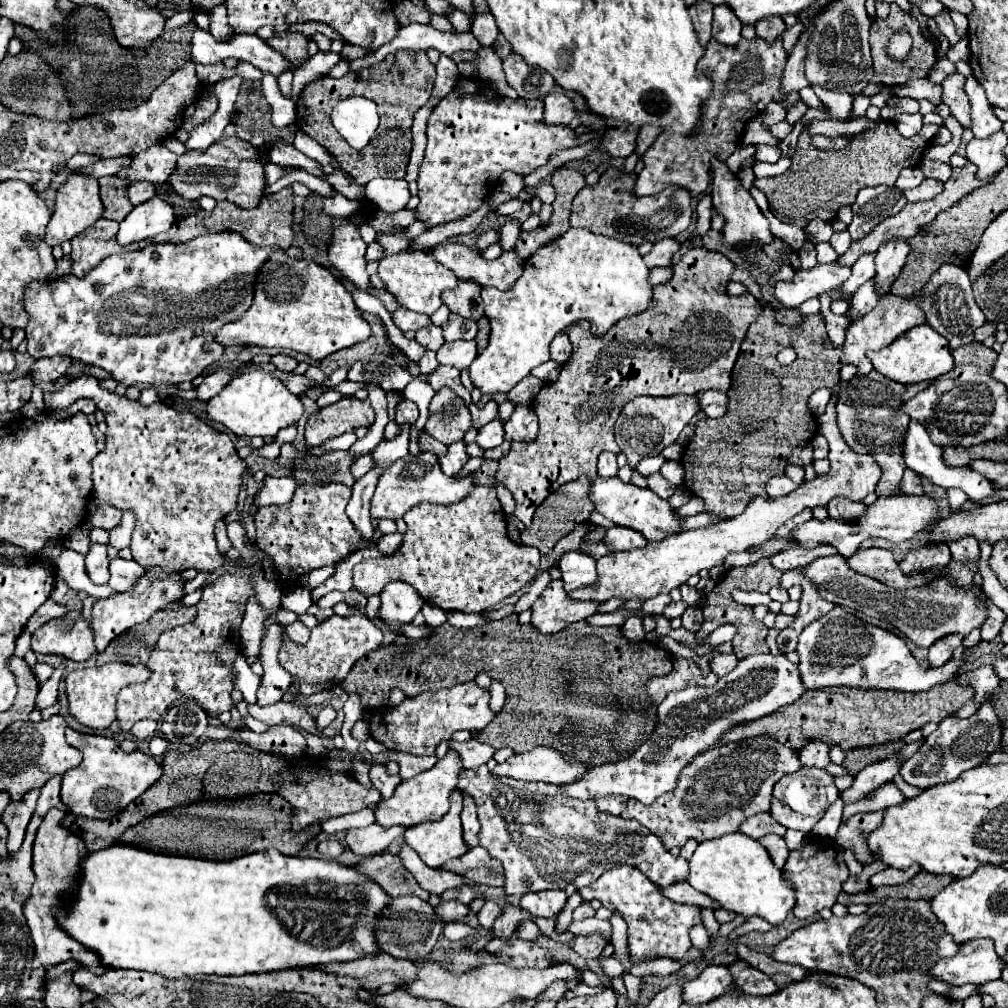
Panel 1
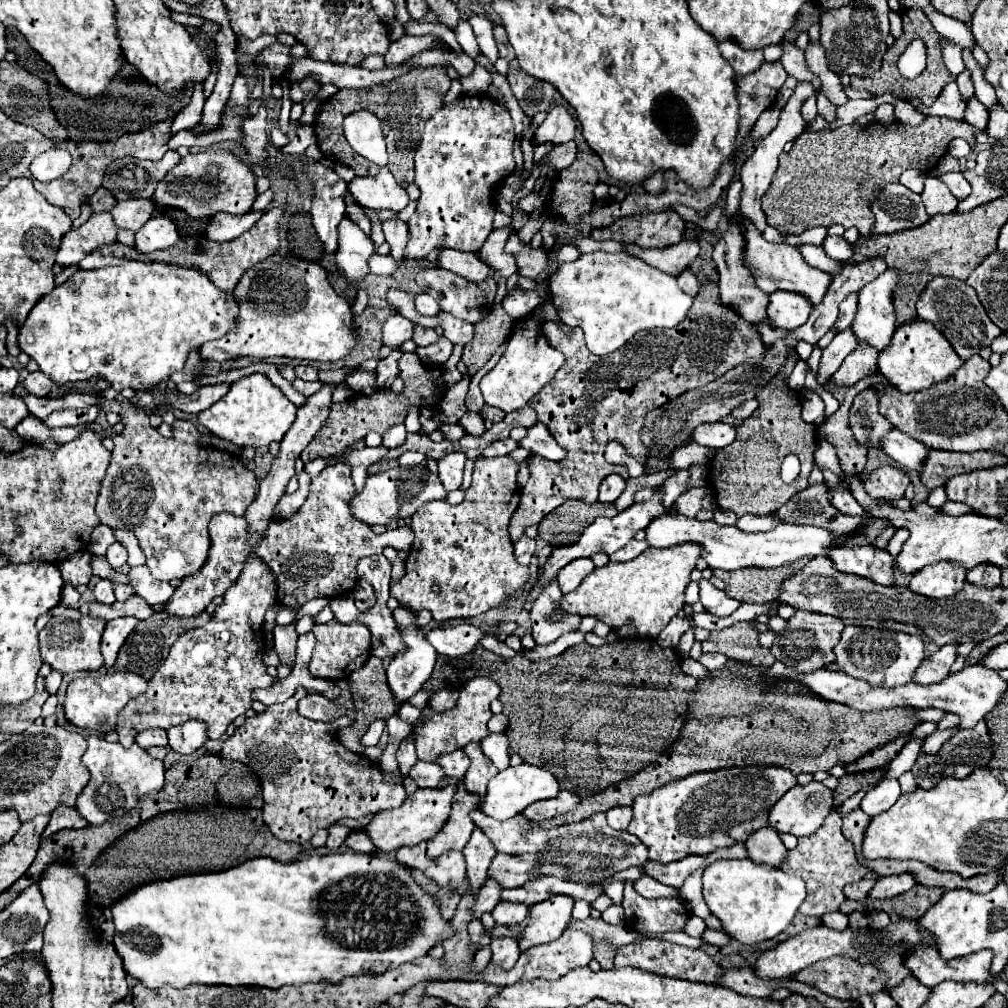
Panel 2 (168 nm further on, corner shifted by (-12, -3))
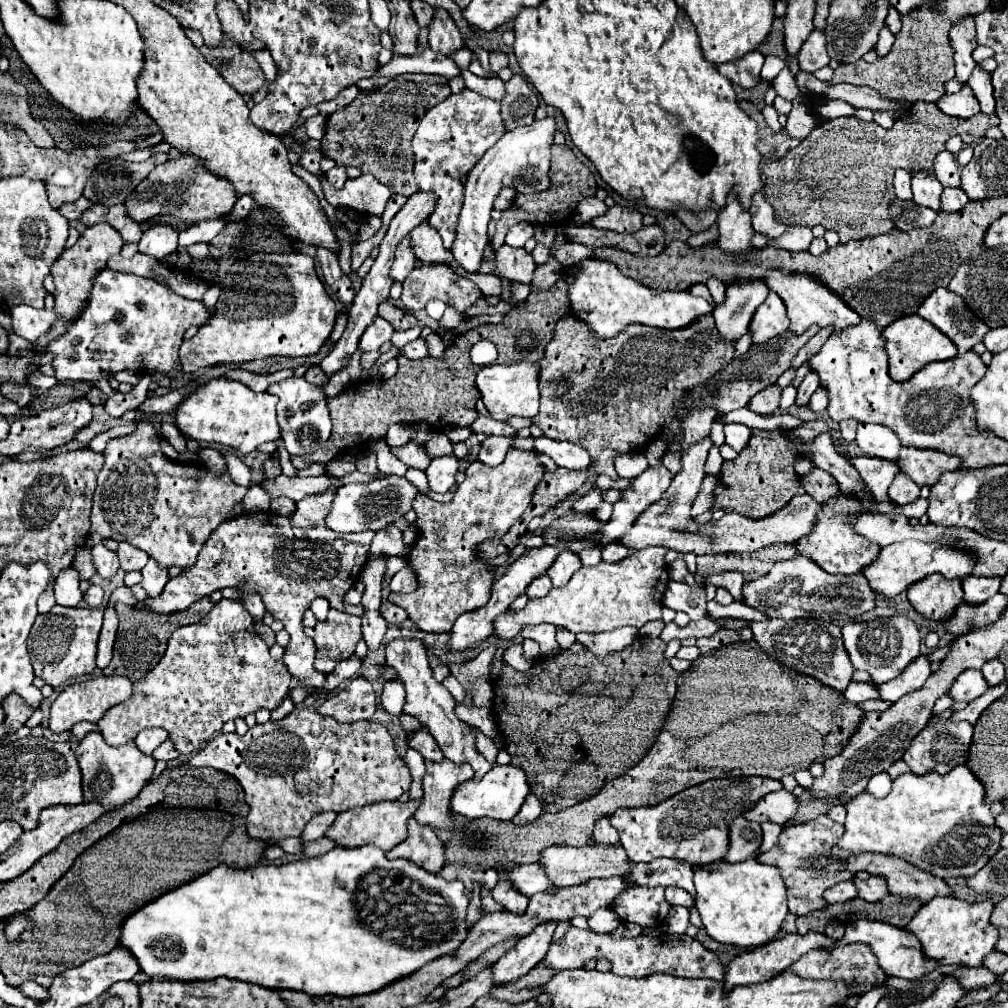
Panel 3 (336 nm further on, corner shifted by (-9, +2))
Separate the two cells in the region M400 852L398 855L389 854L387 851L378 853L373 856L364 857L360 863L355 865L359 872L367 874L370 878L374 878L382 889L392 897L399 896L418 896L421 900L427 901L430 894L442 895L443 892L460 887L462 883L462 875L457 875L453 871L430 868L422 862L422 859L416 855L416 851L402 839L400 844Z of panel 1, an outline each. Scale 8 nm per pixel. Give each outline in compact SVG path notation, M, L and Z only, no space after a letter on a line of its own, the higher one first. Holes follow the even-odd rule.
M403 839L399 851L397 856L401 858L403 868L406 868L406 871L411 873L417 885L424 889L424 891L428 891L430 894L442 895L447 890L463 885L462 875L457 875L453 871L441 871L440 868L428 867L416 855L416 851L412 850L412 847Z
M387 851L373 856L364 857L360 863L355 865L359 872L374 878L382 889L392 897L418 896L421 900L427 901L430 896L428 891L420 888L417 882L406 871L401 864L401 858Z

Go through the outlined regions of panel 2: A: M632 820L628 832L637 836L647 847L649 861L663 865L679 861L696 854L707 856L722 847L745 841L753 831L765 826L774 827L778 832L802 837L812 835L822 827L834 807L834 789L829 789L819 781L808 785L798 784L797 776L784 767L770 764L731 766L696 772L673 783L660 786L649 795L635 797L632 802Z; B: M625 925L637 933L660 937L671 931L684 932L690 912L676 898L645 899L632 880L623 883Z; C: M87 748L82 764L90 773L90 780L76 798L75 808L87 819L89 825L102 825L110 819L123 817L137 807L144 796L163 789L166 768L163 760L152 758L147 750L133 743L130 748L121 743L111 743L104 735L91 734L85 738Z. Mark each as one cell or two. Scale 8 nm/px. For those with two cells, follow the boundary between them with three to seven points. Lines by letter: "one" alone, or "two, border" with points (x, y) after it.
A: two, border (798, 784), (789, 789), (768, 812), (769, 825)
B: one
C: one

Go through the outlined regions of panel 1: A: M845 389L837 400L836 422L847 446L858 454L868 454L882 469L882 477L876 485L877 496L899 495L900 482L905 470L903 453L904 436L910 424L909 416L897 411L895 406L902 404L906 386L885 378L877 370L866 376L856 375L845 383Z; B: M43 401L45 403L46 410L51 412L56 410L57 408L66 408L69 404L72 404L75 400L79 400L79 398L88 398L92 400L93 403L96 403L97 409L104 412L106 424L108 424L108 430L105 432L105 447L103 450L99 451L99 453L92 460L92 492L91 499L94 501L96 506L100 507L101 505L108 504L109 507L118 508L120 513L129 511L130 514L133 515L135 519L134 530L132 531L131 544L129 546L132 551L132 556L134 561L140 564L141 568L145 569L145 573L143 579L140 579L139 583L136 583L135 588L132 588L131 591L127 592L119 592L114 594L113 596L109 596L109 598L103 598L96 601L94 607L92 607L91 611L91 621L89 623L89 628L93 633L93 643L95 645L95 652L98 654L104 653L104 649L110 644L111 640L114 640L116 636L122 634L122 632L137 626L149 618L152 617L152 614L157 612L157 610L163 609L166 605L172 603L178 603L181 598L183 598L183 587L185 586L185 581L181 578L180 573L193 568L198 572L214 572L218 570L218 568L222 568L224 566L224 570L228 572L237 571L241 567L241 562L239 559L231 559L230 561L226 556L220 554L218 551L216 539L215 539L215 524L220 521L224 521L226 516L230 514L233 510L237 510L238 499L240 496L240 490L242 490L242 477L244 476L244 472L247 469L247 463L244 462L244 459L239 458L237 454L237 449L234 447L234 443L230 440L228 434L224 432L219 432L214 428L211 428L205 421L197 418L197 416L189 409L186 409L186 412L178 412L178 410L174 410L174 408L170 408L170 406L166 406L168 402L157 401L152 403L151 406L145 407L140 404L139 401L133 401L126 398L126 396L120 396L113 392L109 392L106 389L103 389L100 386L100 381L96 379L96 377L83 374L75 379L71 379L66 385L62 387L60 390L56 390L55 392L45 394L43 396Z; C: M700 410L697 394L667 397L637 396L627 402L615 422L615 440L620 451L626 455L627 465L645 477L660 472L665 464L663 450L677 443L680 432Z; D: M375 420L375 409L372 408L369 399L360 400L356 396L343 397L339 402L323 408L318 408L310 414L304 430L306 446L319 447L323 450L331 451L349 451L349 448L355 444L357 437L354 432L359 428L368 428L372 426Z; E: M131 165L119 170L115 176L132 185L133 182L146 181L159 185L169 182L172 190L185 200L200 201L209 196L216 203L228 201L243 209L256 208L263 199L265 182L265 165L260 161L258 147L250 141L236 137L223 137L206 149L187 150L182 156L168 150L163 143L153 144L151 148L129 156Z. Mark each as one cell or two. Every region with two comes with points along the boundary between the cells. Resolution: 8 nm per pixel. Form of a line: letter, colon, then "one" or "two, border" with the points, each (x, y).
A: one
B: two, border (145, 571), (158, 569), (166, 574), (175, 571), (179, 573)
C: two, border (661, 453), (645, 456), (636, 465), (637, 470)
D: two, border (353, 433), (347, 431), (336, 435), (319, 447)
E: two, border (179, 156), (172, 169), (167, 181)

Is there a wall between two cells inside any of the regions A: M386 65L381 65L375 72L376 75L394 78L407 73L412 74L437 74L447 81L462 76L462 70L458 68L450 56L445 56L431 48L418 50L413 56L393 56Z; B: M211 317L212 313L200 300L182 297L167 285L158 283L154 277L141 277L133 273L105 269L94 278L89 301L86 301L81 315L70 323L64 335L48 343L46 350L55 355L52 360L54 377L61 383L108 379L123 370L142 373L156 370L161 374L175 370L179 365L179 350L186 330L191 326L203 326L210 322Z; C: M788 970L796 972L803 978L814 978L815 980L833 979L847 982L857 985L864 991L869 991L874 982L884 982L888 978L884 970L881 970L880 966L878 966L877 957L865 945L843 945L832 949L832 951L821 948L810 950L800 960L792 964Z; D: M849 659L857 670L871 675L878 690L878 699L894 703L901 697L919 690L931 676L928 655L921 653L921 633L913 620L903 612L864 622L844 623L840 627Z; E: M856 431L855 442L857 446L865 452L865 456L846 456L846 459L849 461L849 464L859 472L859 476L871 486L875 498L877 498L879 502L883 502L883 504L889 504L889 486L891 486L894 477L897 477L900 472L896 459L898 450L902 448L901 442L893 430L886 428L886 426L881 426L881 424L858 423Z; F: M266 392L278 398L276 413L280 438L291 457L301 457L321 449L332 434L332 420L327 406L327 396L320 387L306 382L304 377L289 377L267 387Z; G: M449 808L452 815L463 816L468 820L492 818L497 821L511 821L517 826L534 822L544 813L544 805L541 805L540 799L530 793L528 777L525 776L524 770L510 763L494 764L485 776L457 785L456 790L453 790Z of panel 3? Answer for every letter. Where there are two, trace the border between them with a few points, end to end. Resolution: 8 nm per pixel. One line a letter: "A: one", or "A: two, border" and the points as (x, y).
A: one
B: one
C: one
D: two, border (922, 655), (911, 661), (896, 676), (876, 685)
E: two, border (865, 455), (880, 457), (895, 461)
F: one
G: two, border (529, 792), (519, 809), (510, 818), (511, 820)

